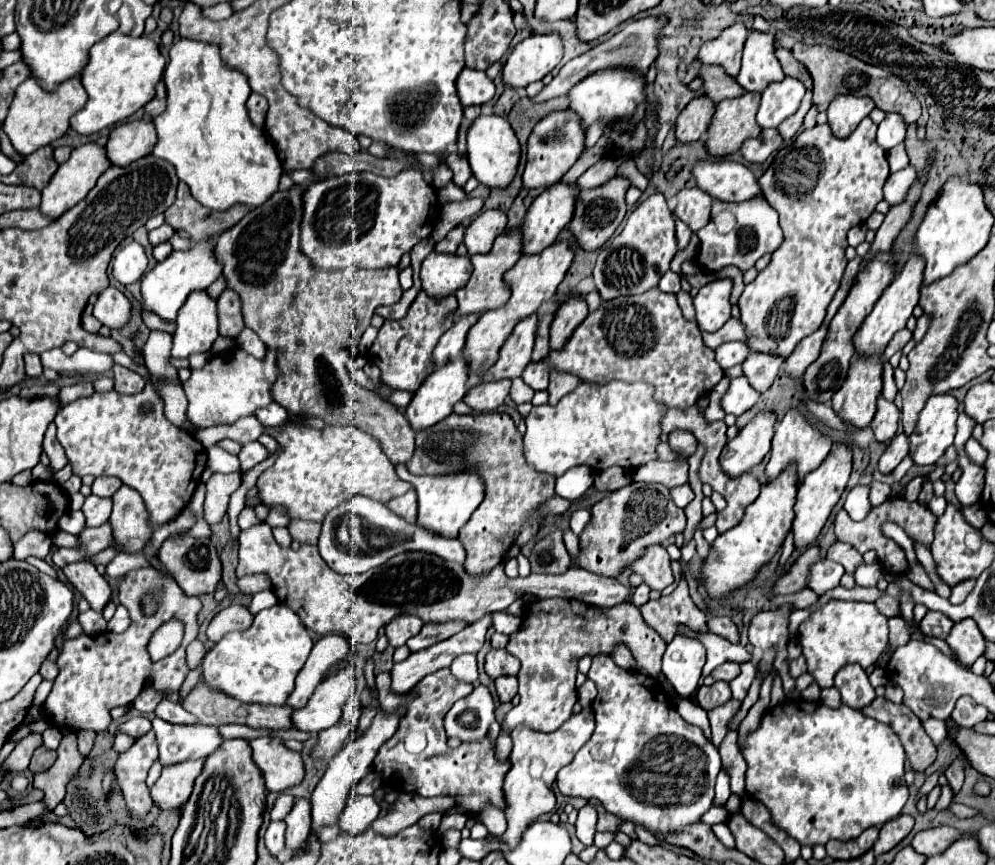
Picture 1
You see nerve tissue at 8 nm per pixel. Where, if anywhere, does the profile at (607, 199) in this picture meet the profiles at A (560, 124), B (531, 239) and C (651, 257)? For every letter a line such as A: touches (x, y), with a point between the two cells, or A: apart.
A: apart
B: touches (573, 208)
C: touches (608, 241)

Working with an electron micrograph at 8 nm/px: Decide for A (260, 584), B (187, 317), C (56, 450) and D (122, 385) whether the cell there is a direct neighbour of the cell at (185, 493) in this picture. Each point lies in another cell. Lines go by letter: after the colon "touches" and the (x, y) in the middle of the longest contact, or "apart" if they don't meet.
A: apart
B: touches (171, 345)
C: touches (58, 441)
D: touches (131, 394)

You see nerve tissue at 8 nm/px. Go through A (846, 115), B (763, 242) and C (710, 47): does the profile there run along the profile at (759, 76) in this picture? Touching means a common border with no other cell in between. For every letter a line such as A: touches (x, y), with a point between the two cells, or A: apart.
A: apart
B: apart
C: touches (742, 54)

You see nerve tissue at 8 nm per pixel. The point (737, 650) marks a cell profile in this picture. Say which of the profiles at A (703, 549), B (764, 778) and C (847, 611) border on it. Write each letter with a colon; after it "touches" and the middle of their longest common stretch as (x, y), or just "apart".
A: apart
B: apart
C: apart

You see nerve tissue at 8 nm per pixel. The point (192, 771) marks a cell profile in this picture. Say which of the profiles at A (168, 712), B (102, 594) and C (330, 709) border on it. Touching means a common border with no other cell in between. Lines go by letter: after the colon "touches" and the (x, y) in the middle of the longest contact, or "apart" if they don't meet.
A: apart
B: apart
C: apart

